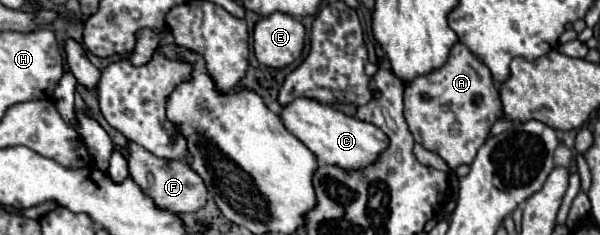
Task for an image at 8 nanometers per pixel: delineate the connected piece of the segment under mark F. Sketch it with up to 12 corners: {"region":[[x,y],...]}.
{"region":[[129,142],[129,174],[169,212],[207,202],[187,162],[159,158]]}

